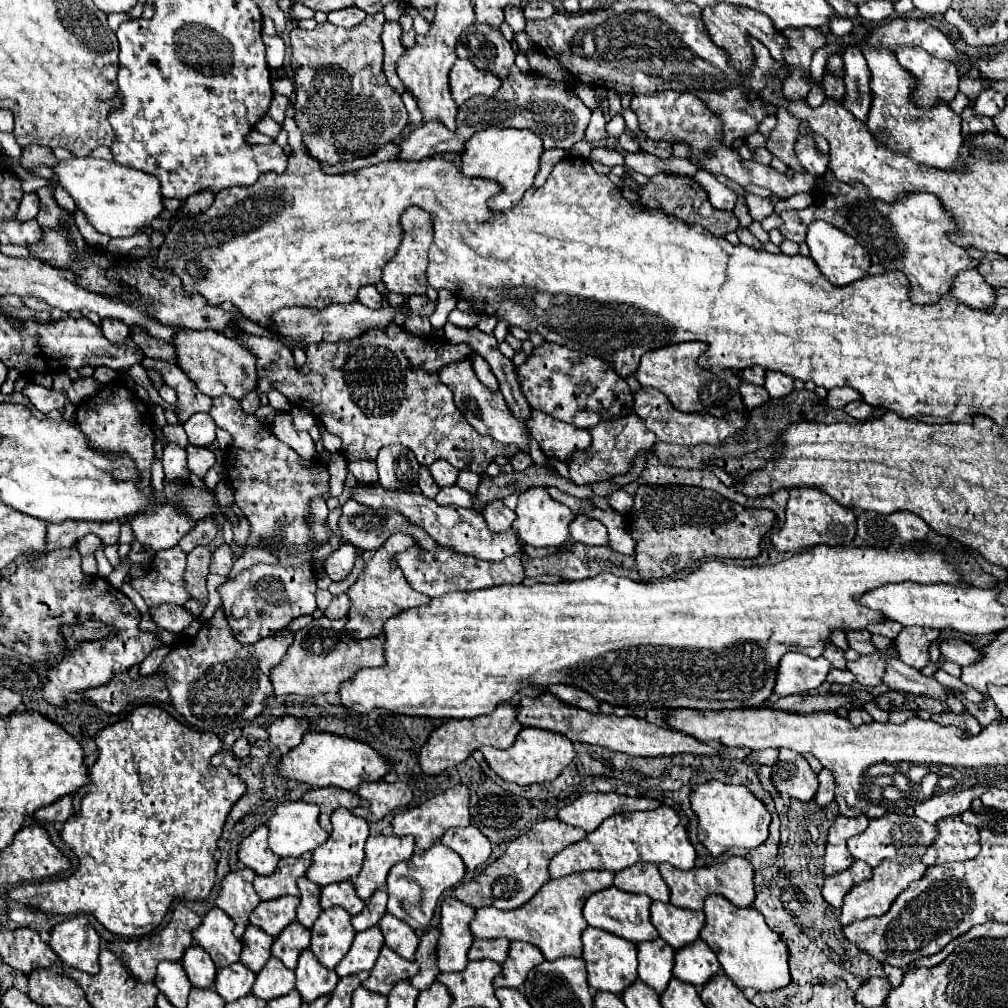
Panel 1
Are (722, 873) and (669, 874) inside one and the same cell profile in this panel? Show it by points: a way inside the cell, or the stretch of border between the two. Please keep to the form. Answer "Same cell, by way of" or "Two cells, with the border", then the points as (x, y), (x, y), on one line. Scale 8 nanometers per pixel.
Same cell, by way of (716, 870), (700, 889)

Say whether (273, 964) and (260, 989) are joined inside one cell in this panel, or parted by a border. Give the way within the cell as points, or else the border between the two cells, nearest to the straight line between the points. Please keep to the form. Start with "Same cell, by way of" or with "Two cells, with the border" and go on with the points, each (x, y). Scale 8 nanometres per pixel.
Same cell, by way of (270, 978)

